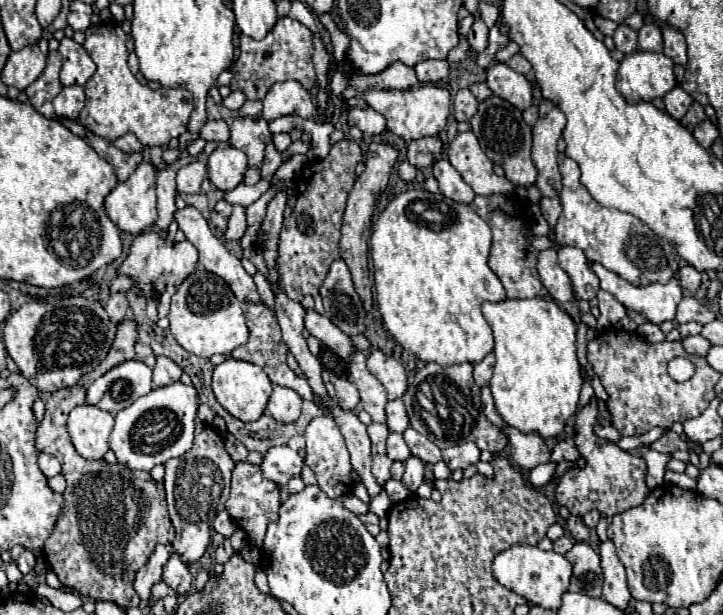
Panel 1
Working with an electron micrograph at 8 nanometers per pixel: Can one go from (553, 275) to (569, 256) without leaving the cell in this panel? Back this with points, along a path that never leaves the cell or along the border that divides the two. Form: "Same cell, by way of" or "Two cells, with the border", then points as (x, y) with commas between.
Two cells, with the border (557, 252), (560, 267), (562, 267), (562, 269), (568, 274), (568, 277), (570, 277), (570, 281), (572, 282), (572, 289), (574, 290), (575, 299)

